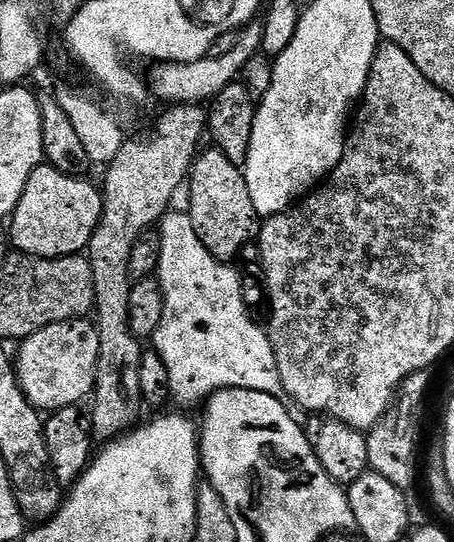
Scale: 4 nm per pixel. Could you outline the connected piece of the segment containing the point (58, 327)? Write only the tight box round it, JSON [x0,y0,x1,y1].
[16,318,100,412]

